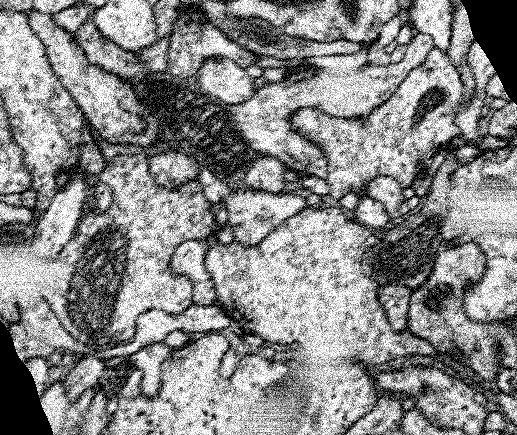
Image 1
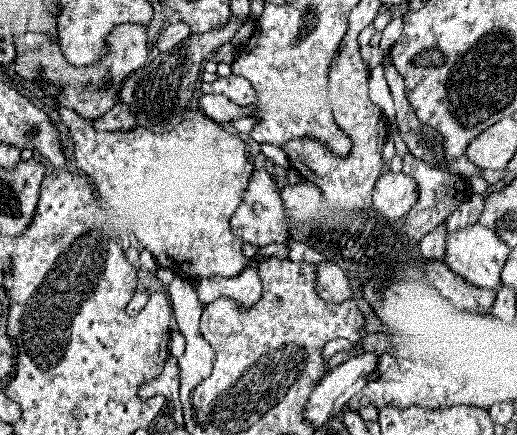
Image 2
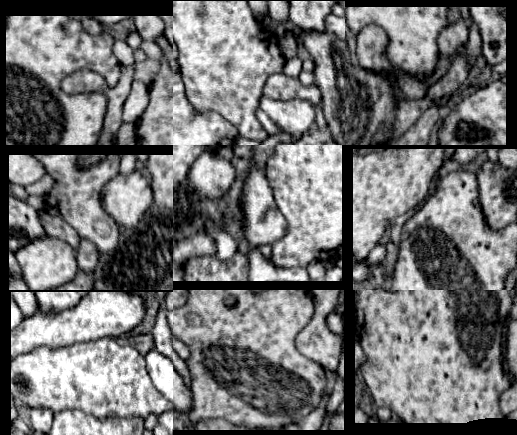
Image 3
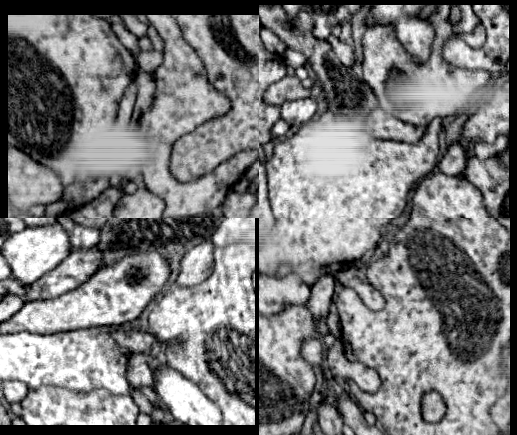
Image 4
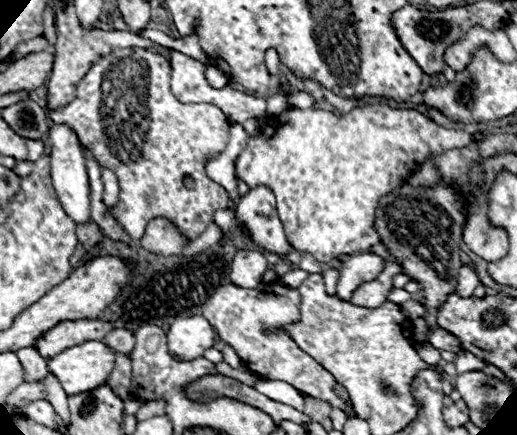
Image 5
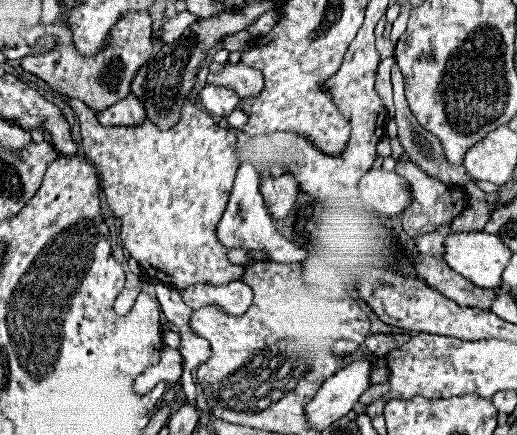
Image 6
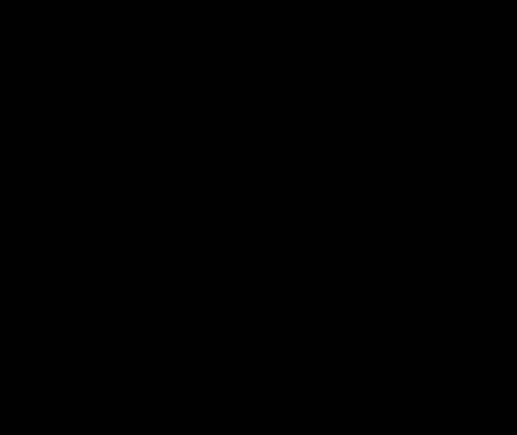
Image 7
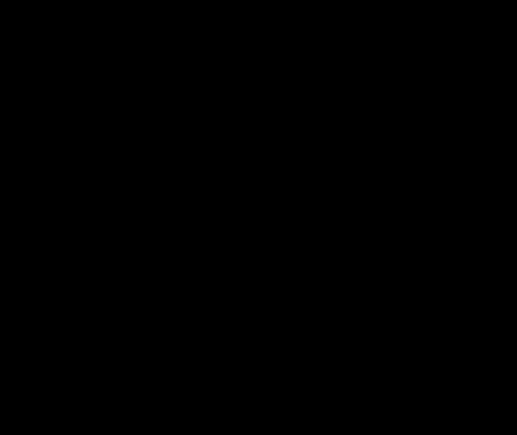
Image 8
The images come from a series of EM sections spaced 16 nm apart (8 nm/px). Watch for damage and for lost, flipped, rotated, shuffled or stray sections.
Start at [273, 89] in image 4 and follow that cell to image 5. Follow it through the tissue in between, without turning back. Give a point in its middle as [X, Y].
[370, 295]

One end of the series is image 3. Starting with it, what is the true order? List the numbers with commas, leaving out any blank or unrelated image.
3, 5, 2, 1, 6, 4

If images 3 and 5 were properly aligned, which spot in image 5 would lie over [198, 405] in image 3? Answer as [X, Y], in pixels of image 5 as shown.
[70, 124]

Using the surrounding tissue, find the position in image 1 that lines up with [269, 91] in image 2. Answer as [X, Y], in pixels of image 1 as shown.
[378, 163]

